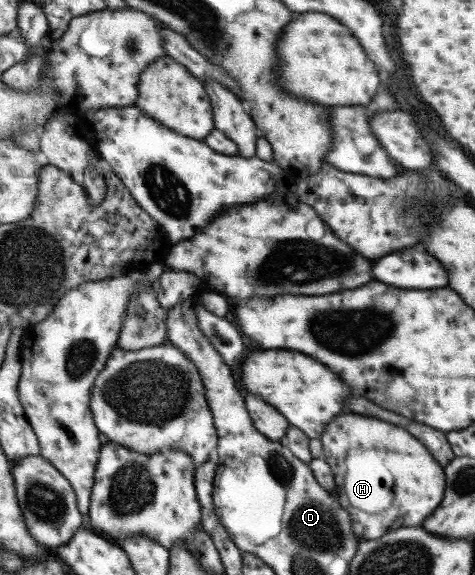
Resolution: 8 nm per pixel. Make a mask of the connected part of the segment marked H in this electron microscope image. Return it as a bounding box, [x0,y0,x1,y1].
[317,411,446,543]

